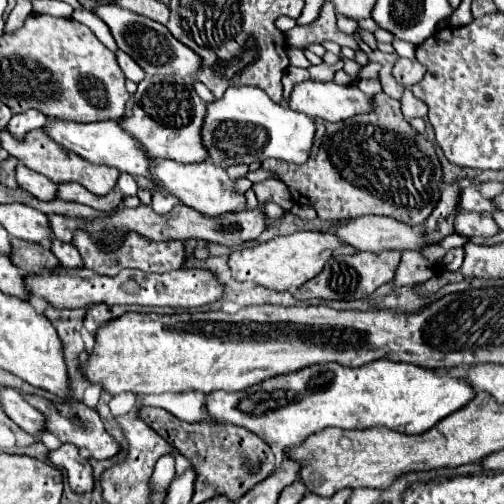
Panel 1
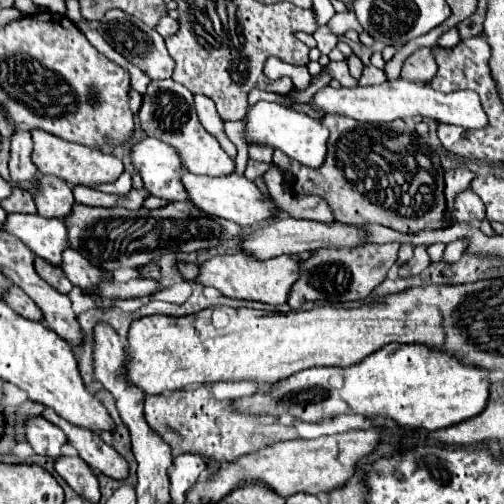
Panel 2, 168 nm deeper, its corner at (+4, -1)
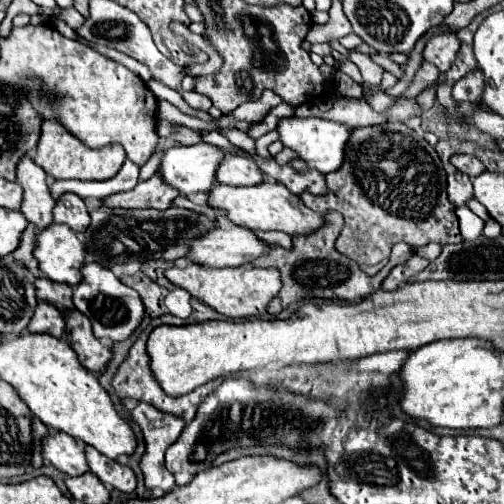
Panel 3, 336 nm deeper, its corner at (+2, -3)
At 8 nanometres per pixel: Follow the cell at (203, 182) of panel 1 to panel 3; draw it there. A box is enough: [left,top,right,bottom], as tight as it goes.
[208,180,324,236]

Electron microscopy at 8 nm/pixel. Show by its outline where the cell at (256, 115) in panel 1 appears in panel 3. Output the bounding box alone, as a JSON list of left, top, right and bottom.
[276,116,350,174]

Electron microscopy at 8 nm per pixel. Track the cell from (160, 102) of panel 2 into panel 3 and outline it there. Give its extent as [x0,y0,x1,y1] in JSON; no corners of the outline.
[216,156,262,186]

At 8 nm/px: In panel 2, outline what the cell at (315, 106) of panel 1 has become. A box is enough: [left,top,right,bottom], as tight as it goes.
[312,78,488,130]

